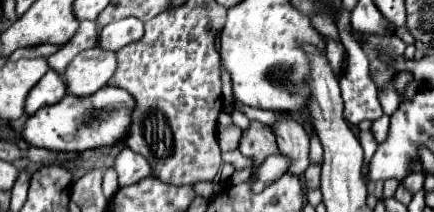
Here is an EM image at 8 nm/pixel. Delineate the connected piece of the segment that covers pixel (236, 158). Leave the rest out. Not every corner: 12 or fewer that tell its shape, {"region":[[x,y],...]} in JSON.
{"region":[[239,149],[223,153],[223,163],[231,163],[237,171],[255,165],[253,157]]}

